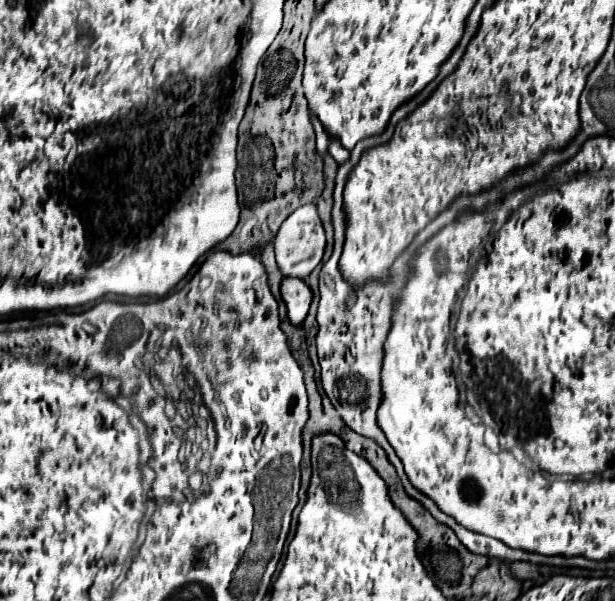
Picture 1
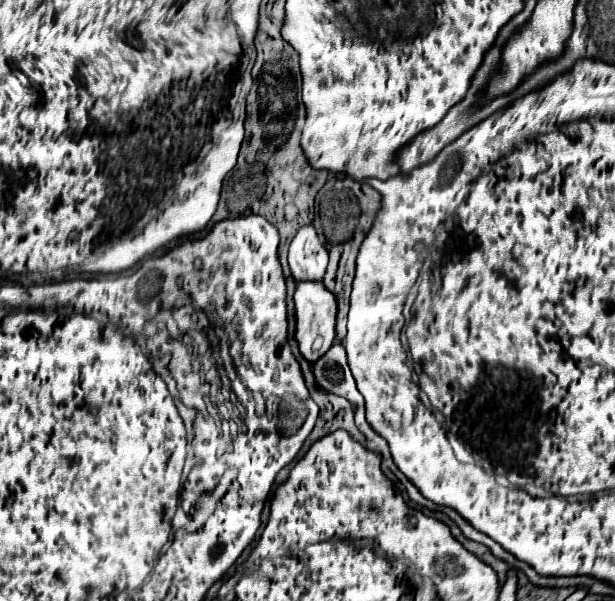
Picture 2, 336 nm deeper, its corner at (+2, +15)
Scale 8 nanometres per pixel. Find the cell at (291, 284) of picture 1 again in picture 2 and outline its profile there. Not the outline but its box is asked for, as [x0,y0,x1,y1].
[295,281,337,363]

